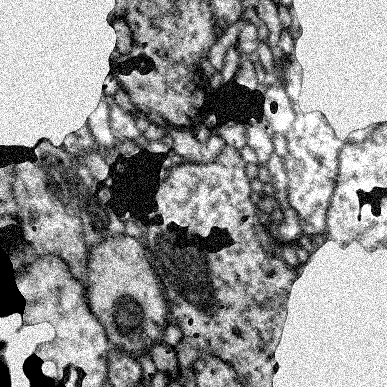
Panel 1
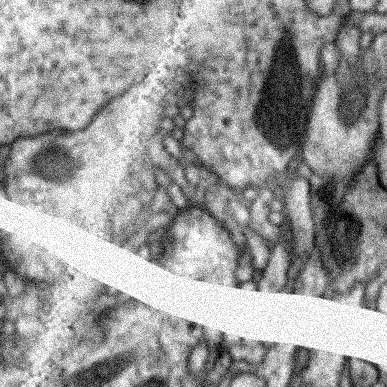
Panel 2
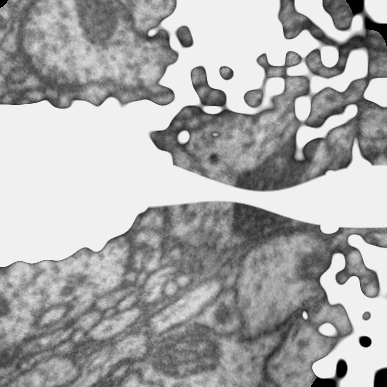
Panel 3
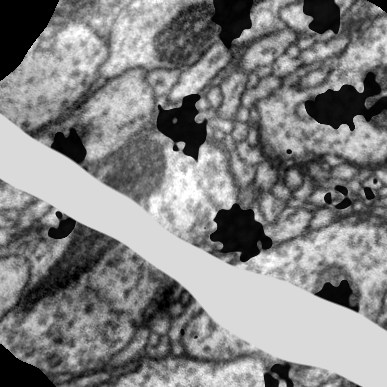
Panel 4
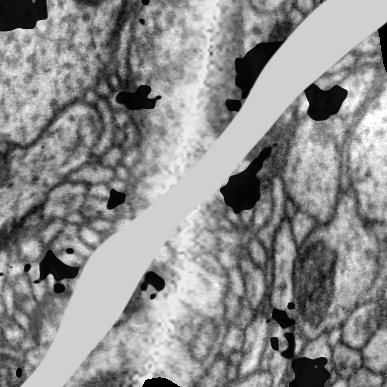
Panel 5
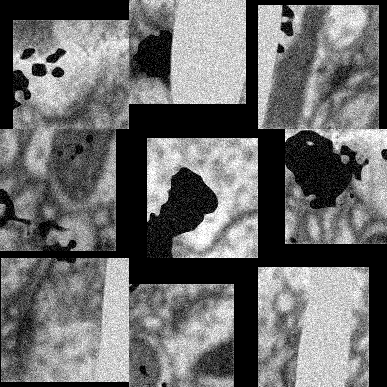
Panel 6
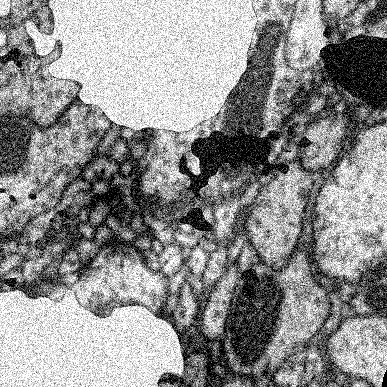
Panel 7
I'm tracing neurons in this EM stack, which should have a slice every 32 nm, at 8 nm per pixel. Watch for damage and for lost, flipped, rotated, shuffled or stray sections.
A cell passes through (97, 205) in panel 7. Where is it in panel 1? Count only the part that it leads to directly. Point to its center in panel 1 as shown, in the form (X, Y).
(256, 138)

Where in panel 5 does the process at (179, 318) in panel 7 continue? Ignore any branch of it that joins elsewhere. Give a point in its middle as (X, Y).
(255, 277)

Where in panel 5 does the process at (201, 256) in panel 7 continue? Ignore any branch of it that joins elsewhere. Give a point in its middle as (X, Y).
(258, 253)

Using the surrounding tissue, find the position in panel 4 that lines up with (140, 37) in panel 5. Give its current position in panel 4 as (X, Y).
(105, 348)

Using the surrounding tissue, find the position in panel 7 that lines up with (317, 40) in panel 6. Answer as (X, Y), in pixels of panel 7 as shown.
(274, 59)

